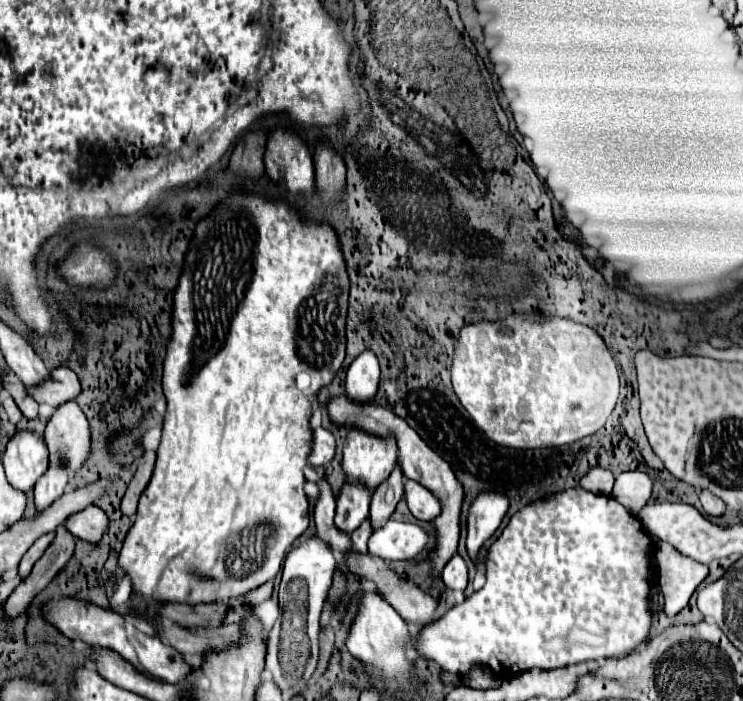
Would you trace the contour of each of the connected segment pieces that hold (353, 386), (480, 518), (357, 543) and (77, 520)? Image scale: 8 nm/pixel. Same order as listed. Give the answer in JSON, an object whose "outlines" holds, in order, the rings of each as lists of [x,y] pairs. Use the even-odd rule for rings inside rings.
{"outlines":[[[[364,350],[354,358],[354,362],[348,368],[348,376],[346,376],[348,398],[356,402],[372,400],[378,390],[378,378],[380,378],[378,358],[372,350]]],[[[480,492],[468,510],[466,548],[470,558],[476,558],[480,546],[498,530],[508,510],[508,498],[500,492]]],[[[364,520],[364,524],[356,532],[352,532],[352,546],[354,546],[356,552],[366,554],[366,550],[368,550],[366,542],[368,542],[370,534],[372,534],[372,526],[368,524],[368,520]]],[[[88,506],[82,512],[68,516],[64,520],[64,526],[76,538],[82,538],[82,540],[88,540],[88,542],[98,542],[108,528],[108,518],[98,506]]]]}

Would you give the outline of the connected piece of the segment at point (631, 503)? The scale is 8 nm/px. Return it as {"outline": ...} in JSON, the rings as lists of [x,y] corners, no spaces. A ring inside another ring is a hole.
{"outline":[[[622,472],[616,476],[612,498],[618,500],[632,516],[640,512],[640,508],[650,500],[652,496],[652,478],[644,472]]]}

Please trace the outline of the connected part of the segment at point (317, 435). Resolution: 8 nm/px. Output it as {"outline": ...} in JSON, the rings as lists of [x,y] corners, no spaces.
{"outline":[[[314,428],[314,440],[312,440],[312,452],[308,462],[312,466],[324,466],[328,462],[332,462],[336,452],[336,442],[334,442],[334,434],[326,428]]]}

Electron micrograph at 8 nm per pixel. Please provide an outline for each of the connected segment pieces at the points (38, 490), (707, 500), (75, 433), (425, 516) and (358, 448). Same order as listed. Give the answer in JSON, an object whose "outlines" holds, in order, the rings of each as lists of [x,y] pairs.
{"outlines":[[[[48,468],[44,476],[36,482],[34,488],[34,500],[36,500],[36,510],[42,512],[48,508],[54,500],[58,500],[64,494],[64,488],[68,484],[68,472],[64,468]]],[[[700,490],[698,496],[700,496],[704,512],[708,512],[710,516],[722,516],[724,514],[726,506],[724,506],[724,502],[718,496],[712,496],[712,492],[708,492],[708,490]]],[[[74,400],[56,408],[46,424],[44,438],[50,450],[50,464],[60,462],[74,476],[90,452],[90,426]]],[[[406,480],[404,500],[406,500],[410,512],[418,520],[432,520],[440,514],[440,502],[436,500],[436,496],[428,488],[424,488],[422,484],[416,484],[412,480]]],[[[360,428],[348,430],[348,442],[344,448],[342,468],[346,480],[362,482],[368,488],[376,488],[384,482],[396,466],[396,440],[380,440],[380,436],[368,436]]]]}

